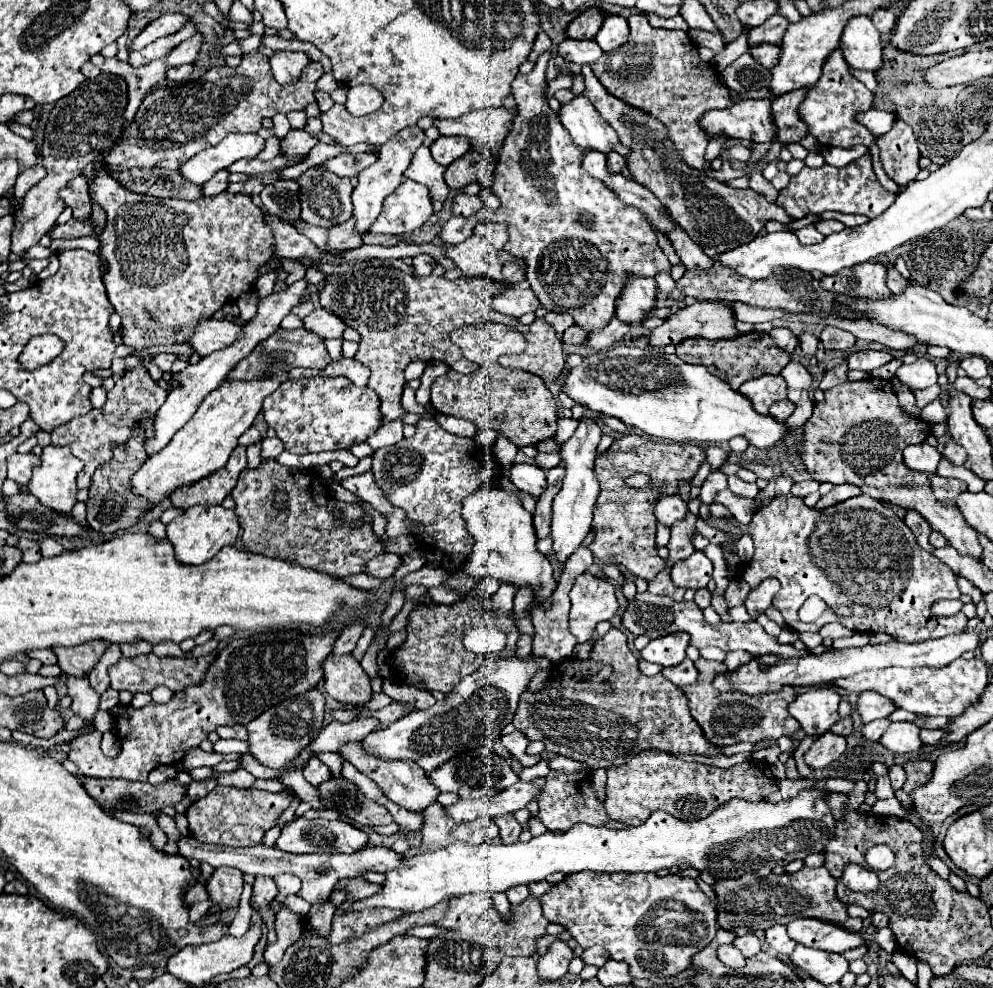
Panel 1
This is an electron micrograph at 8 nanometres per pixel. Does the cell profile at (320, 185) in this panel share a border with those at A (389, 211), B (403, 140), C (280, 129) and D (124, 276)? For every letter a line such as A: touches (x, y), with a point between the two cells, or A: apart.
A: apart
B: touches (351, 198)
C: apart
D: apart

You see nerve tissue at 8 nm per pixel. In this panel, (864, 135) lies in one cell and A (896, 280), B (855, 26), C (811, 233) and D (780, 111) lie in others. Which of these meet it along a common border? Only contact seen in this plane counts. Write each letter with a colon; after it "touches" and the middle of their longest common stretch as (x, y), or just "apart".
A: apart
B: touches (844, 57)
C: apart
D: touches (799, 112)

